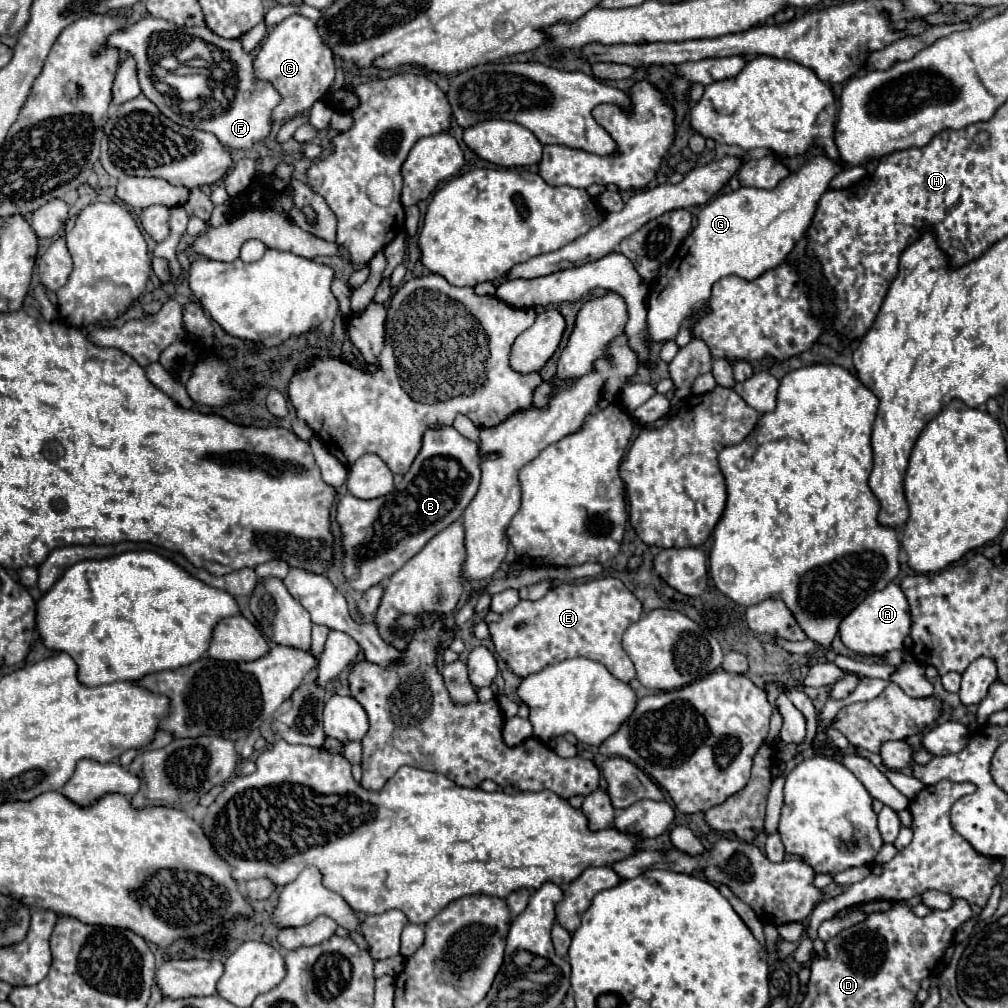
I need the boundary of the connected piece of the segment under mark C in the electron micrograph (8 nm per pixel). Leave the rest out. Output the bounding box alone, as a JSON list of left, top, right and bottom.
[256,13,334,121]

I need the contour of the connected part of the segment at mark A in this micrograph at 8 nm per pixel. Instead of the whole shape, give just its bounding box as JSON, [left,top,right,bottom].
[840,583,910,655]

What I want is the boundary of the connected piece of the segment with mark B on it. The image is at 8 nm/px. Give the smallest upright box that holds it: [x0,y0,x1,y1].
[336,425,480,591]

